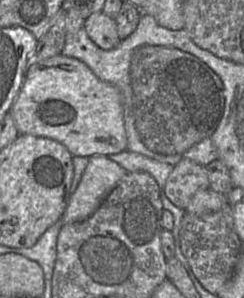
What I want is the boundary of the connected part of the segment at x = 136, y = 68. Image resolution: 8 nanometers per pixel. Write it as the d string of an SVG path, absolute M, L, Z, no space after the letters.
M163 46L138 47L131 59L130 78L135 128L142 143L163 155L183 155L216 130L225 108L222 80L206 63L183 50Z

